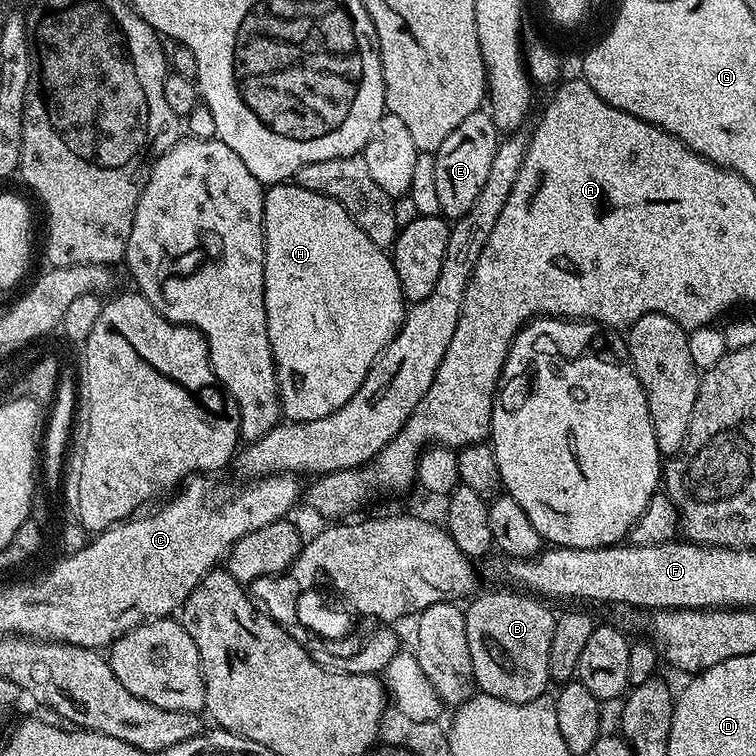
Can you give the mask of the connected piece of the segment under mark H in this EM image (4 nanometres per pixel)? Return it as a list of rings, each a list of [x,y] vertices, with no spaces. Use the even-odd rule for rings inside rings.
[[[295,182],[271,185],[264,193],[264,301],[266,302],[266,330],[272,347],[272,357],[276,367],[276,381],[280,391],[280,410],[289,421],[303,422],[322,418],[326,414],[334,414],[350,398],[354,398],[354,390],[362,386],[372,363],[379,358],[380,352],[396,337],[398,330],[404,325],[406,301],[402,294],[402,286],[398,282],[398,274],[392,265],[392,257],[385,249],[374,246],[364,231],[350,218],[348,211],[337,200],[326,198],[322,194],[314,194],[300,187]]]

